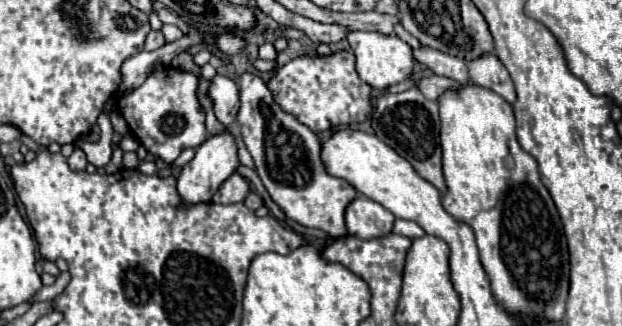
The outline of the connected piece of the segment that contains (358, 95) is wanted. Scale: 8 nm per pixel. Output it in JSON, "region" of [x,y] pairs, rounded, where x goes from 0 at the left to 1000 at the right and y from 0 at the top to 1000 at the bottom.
{"region":[[[543,156],[527,175],[489,169],[463,187],[457,206],[444,212],[444,230],[434,242],[444,267],[444,316],[505,408],[582,377],[598,340],[598,267],[576,236],[569,187],[566,156]]]}

